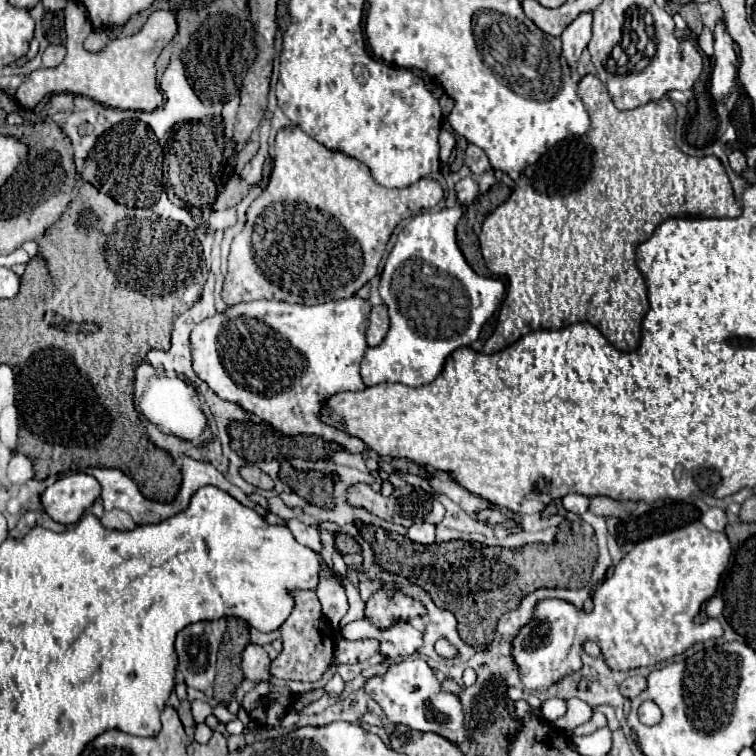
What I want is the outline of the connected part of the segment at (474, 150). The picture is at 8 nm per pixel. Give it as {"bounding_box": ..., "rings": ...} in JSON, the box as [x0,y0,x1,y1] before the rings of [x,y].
{"bounding_box":[465,144,491,174],"rings":[[[469,144],[469,146],[467,146],[465,164],[471,168],[471,172],[473,172],[473,174],[483,174],[485,170],[489,170],[489,168],[491,168],[487,154],[485,154],[481,148],[477,148],[475,144]]]}

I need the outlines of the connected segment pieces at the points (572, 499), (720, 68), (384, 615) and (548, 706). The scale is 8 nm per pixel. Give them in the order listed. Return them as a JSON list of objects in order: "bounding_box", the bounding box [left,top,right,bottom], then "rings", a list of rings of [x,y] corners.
[{"bounding_box":[563,494,589,514],"rings":[[[567,494],[563,498],[563,506],[567,512],[575,512],[575,514],[585,514],[589,508],[589,498],[581,496],[581,494]]]},{"bounding_box":[711,18,737,100],"rings":[[[719,18],[713,30],[715,38],[715,66],[711,74],[711,96],[715,100],[727,96],[737,80],[737,54],[733,48],[733,38],[727,34],[725,20]]]},{"bounding_box":[365,590,425,626],"rings":[[[393,590],[393,596],[389,596],[387,592],[375,592],[367,606],[365,606],[365,616],[375,624],[375,626],[389,626],[397,620],[407,620],[407,618],[415,618],[425,614],[425,608],[415,602],[413,598]]]},{"bounding_box":[541,698,567,722],"rings":[[[549,698],[541,704],[541,710],[543,710],[543,716],[549,720],[549,722],[555,722],[557,718],[561,718],[567,710],[565,706],[565,700],[559,700],[559,698]]]}]

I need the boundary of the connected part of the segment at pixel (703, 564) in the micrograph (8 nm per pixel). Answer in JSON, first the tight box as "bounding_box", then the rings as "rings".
{"bounding_box":[513,502,731,690],"rings":[[[689,502],[637,504],[635,512],[631,512],[629,530],[627,530],[627,540],[635,540],[637,546],[627,556],[623,556],[615,564],[613,574],[597,586],[597,590],[593,592],[593,612],[589,614],[585,614],[583,610],[579,612],[575,606],[557,599],[545,599],[537,604],[535,618],[513,640],[513,656],[515,662],[519,664],[521,680],[525,682],[527,688],[545,690],[551,682],[559,682],[563,676],[579,670],[581,668],[579,652],[587,638],[599,644],[607,666],[623,666],[623,670],[633,670],[639,666],[655,666],[677,654],[683,654],[689,646],[697,642],[723,635],[723,629],[716,619],[708,618],[705,623],[695,624],[693,627],[693,618],[699,614],[701,606],[715,594],[719,578],[731,556],[731,544],[723,532],[711,532],[701,522],[691,522],[683,526],[685,504]]]}

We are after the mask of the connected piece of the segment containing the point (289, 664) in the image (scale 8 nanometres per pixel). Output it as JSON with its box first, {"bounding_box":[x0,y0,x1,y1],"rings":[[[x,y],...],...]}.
{"bounding_box":[271,590,333,682],"rings":[[[303,590],[293,596],[295,610],[291,616],[283,622],[281,640],[283,640],[283,652],[271,662],[271,676],[279,680],[301,680],[301,682],[315,682],[321,680],[321,676],[329,670],[333,664],[333,630],[327,624],[319,598],[313,590]]]}

